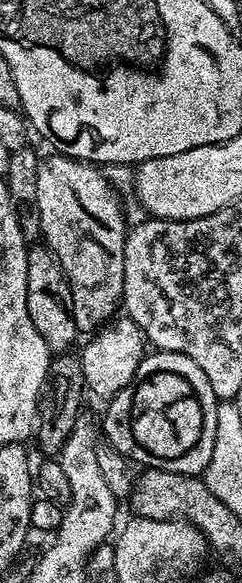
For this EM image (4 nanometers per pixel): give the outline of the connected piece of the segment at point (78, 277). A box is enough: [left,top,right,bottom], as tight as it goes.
[36,153,126,333]

